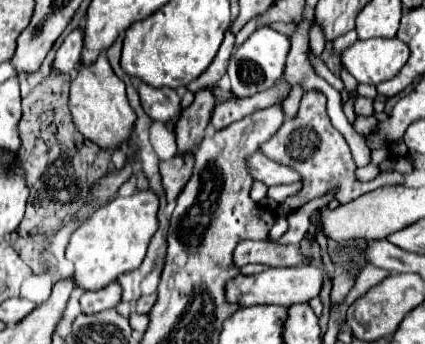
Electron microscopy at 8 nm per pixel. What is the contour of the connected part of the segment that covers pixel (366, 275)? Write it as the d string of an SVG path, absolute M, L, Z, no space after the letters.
M368 264L368 266L360 272L360 276L358 276L358 280L356 280L356 284L354 284L354 288L350 290L350 294L348 294L346 298L348 298L350 304L352 304L352 302L354 302L356 298L360 298L368 288L372 288L372 286L378 284L378 282L382 282L386 276L388 276L386 270L380 270L380 268L372 266L372 264Z

